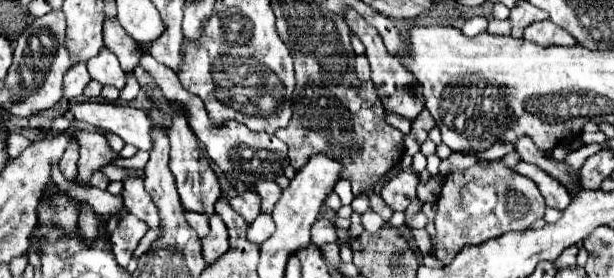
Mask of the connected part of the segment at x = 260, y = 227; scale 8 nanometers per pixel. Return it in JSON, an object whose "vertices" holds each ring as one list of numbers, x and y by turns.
{"vertices":[[260,214,260,216,254,220,254,224,248,228,246,238,248,238,252,244,262,244,272,232,274,232,274,220,272,220,272,216]]}

